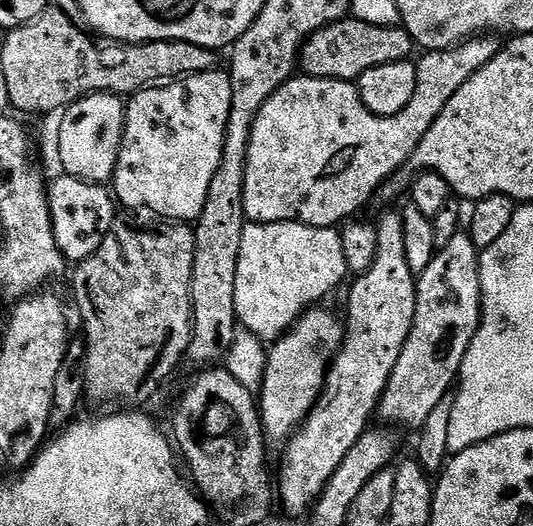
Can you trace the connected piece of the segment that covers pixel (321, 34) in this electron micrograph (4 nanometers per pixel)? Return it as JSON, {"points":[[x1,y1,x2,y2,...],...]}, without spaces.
{"points":[[345,17,304,40,302,71,319,79,356,81,377,69,387,68,384,67,387,63,402,62,411,51,414,44,403,26,379,27,355,17]]}

